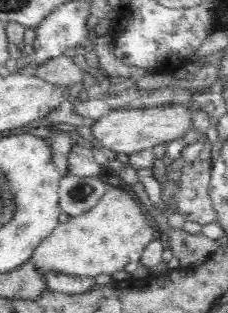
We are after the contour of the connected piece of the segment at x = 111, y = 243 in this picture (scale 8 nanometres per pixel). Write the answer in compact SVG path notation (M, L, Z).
M107 186L103 197L89 211L59 223L50 237L35 249L32 259L40 273L57 271L79 277L113 275L126 265L140 262L147 245L154 241L153 220L127 191Z

